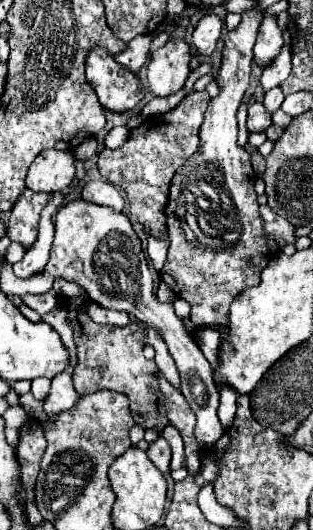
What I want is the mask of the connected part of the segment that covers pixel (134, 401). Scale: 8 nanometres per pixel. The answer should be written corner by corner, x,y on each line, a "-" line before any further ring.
88,297
68,299
66,303
70,309
70,321
74,325
74,341
78,349
78,365
72,375
74,389
78,391
78,395
96,393
98,389
118,391
130,399
130,411
136,425
156,431
162,431
166,425
170,425
164,413
164,403
160,399
162,393
156,377
158,367
154,361
146,361
146,357
142,355
146,331
140,327
140,323
130,323
128,327
98,325
86,315

